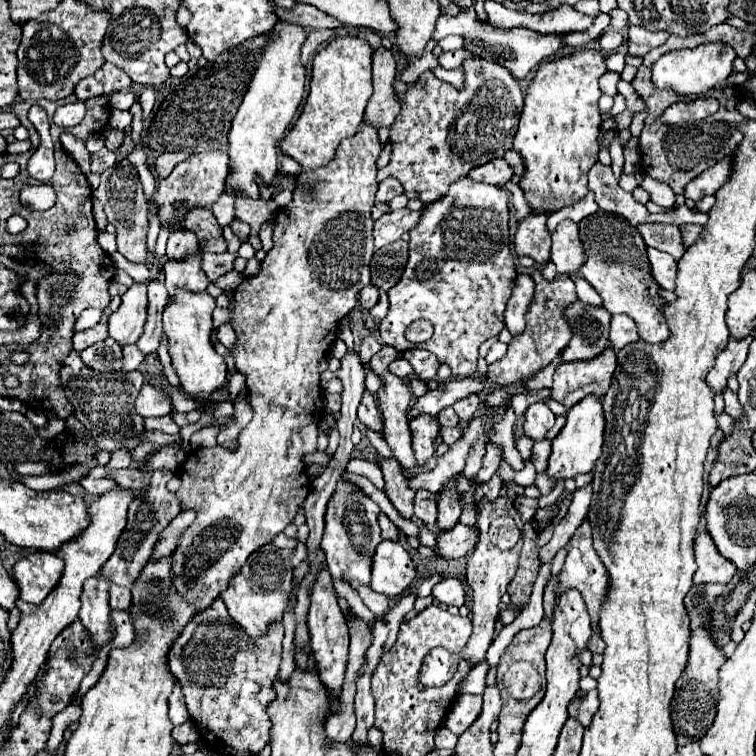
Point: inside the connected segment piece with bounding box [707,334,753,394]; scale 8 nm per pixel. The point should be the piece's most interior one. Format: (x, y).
(730, 359)

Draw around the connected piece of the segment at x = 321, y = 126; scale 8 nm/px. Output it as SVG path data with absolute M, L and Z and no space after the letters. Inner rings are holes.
M339 36L323 44L313 58L311 88L305 108L293 130L279 144L283 154L299 162L301 174L327 166L333 160L339 142L357 134L371 94L371 46L357 36Z

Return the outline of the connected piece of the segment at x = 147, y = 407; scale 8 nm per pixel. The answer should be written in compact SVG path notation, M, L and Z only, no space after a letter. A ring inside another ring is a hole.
M145 384L141 388L137 402L135 402L135 408L137 408L137 414L141 414L143 418L165 416L165 414L173 412L173 406L171 406L167 392L163 392L163 388L157 388L151 384Z

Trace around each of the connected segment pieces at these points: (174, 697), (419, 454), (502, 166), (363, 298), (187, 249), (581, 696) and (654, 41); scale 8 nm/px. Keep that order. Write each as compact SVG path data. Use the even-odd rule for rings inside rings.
M175 682L175 688L173 688L173 692L171 692L171 696L169 696L167 702L169 702L169 720L173 722L173 726L183 724L183 722L189 718L189 712L187 712L187 708L185 708L179 682Z
M423 414L411 420L411 436L413 436L413 450L415 460L419 466L423 466L433 454L435 454L435 438L437 438L439 424L431 420L431 416Z
M497 158L483 166L477 166L469 174L469 178L475 182L485 182L485 184L495 184L495 186L507 184L511 180L511 176L513 176L513 170L503 158Z
M365 286L365 288L361 290L361 294L359 294L359 306L369 310L369 308L373 308L373 306L375 306L377 298L379 298L377 288L375 288L375 286Z
M177 230L169 234L167 242L167 258L183 260L185 256L193 256L197 252L197 238L189 230Z
M579 690L575 694L575 698L571 700L571 704L569 704L569 716L579 720L583 726L589 726L595 712L597 712L597 708L599 708L597 690L589 690L589 692Z
M629 26L629 54L631 56L645 56L649 50L661 46L665 40L669 38L669 34L665 30L659 32L649 32L641 26Z

